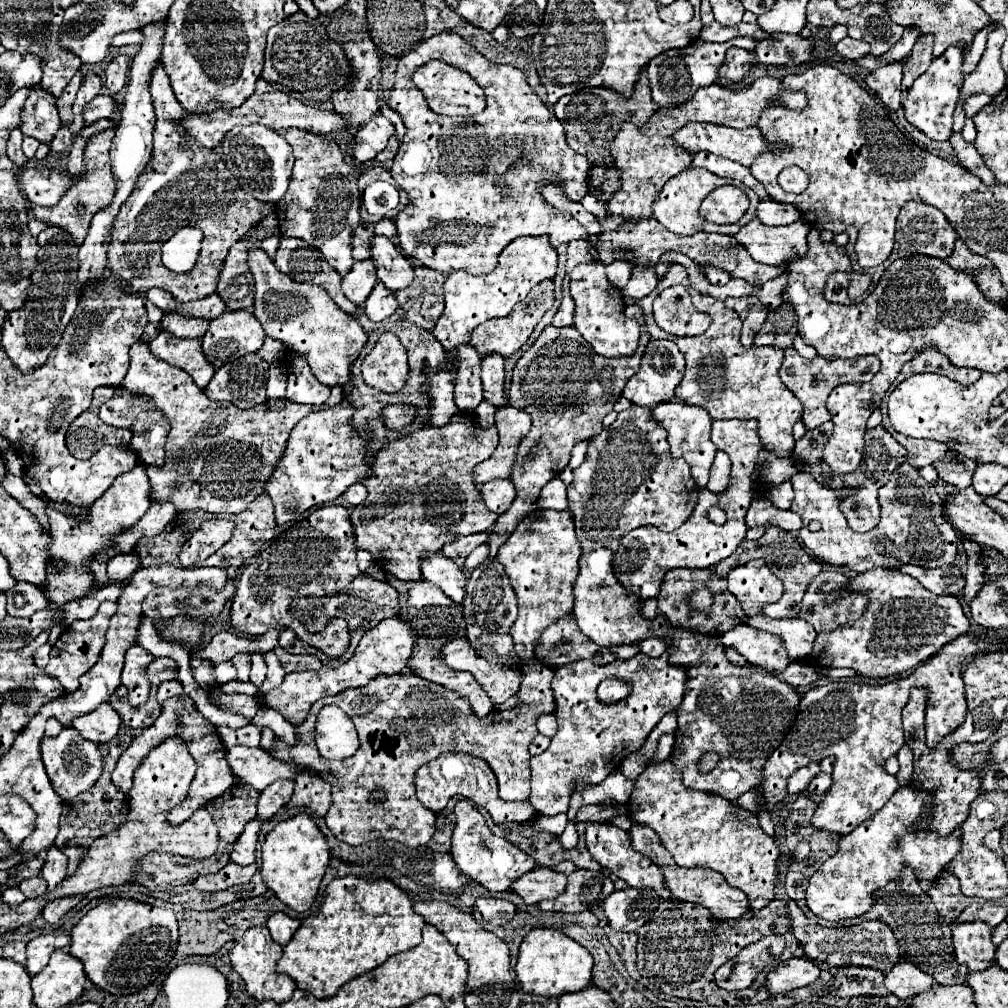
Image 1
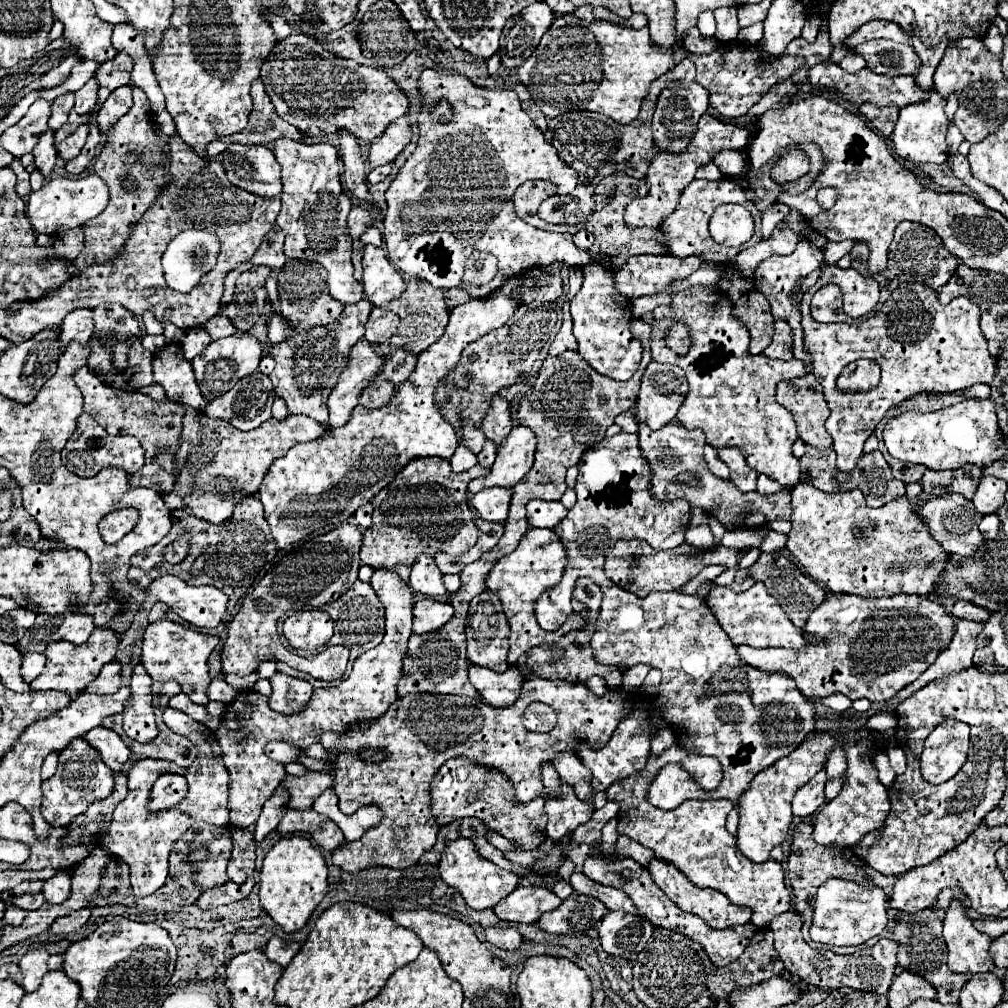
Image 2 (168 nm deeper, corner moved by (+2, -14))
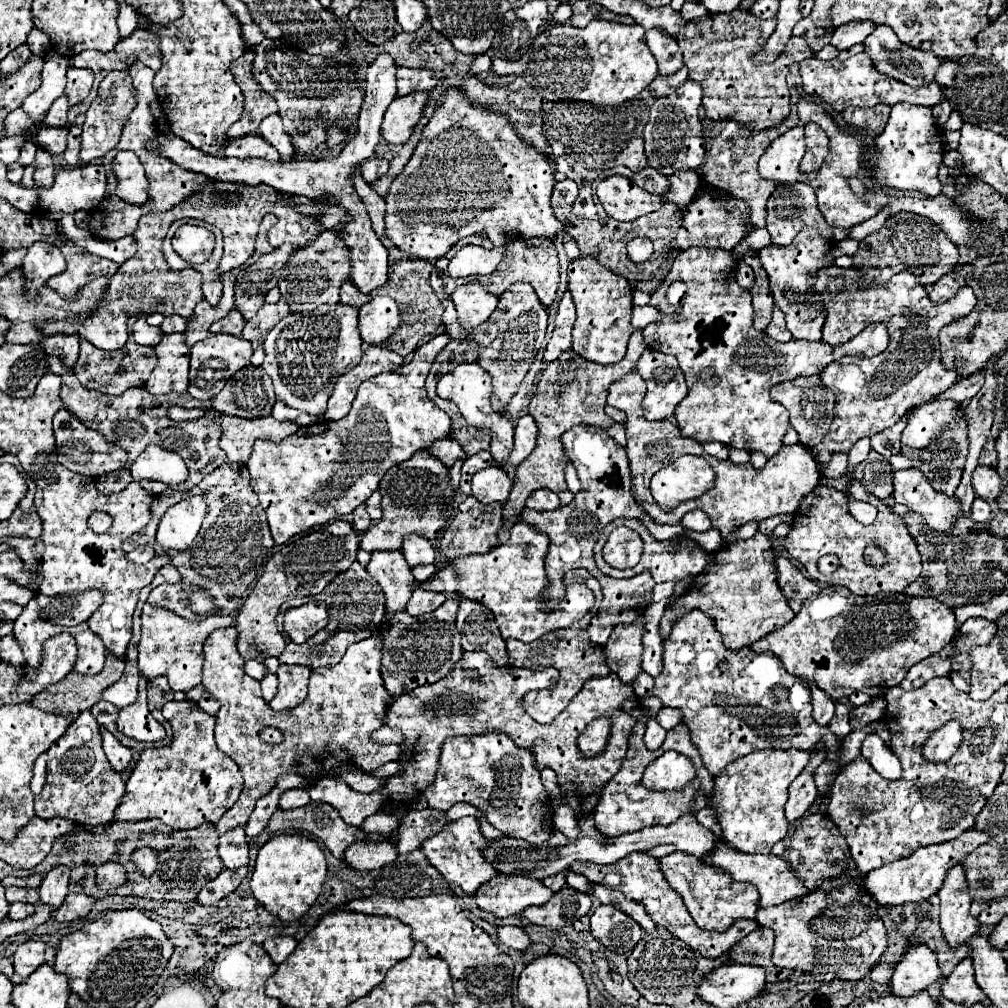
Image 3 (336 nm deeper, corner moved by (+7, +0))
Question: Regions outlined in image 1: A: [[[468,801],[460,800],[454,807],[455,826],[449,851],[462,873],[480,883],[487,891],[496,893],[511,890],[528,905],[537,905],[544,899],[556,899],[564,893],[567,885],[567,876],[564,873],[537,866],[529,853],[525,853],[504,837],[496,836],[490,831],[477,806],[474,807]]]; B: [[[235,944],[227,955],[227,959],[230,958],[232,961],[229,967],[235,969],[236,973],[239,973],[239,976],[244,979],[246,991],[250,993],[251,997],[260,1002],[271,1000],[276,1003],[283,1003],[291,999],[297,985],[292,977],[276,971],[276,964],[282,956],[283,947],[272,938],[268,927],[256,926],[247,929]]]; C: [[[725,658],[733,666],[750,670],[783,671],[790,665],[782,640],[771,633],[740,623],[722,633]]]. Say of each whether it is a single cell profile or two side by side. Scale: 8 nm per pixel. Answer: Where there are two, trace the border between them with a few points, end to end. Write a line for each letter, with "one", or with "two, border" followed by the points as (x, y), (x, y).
A: two, border (537, 866), (518, 877), (510, 885), (511, 889)
B: one
C: two, border (725, 646), (731, 645), (749, 661), (762, 668)

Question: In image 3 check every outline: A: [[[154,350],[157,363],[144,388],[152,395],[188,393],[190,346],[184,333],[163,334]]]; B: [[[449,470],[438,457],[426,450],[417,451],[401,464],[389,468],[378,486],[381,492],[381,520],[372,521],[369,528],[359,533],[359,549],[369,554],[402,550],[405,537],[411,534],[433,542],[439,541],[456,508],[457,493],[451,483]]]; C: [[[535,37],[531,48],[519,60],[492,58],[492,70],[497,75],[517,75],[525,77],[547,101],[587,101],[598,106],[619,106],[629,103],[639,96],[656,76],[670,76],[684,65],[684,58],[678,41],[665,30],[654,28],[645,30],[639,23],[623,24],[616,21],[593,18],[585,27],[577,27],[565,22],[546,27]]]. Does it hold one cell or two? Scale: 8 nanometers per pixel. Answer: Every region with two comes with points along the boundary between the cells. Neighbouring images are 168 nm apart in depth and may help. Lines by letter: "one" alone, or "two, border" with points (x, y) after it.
A: one
B: one
C: two, border (646, 30), (644, 32), (645, 44), (656, 61), (659, 74)

